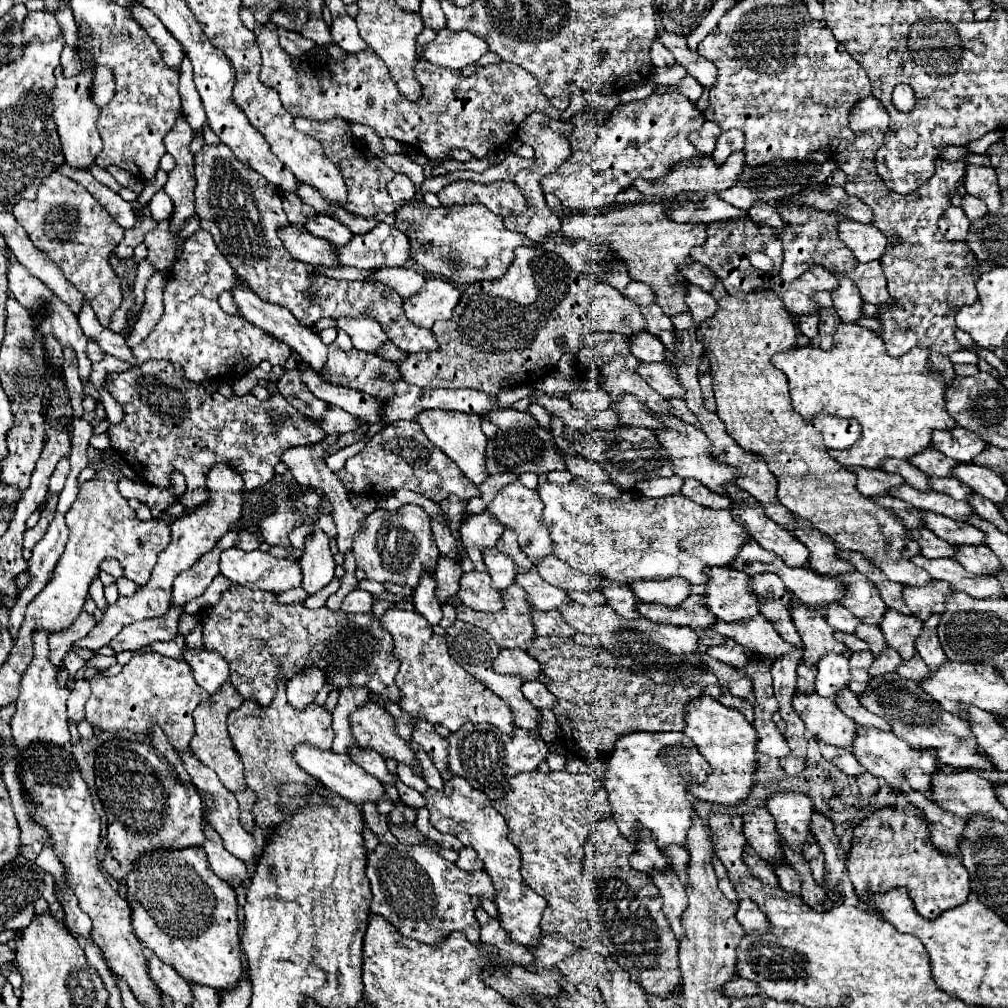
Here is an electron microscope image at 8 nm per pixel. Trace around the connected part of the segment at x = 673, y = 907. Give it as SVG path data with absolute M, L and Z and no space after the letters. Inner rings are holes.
M653 869L649 875L661 893L663 911L671 921L671 929L675 931L677 939L681 939L683 937L681 916L688 905L685 885L679 881L679 877L671 869Z

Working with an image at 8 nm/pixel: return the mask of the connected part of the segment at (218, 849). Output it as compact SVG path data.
M203 827L203 831L205 831L205 843L203 843L203 849L207 851L207 855L209 855L209 865L211 865L211 869L223 879L223 881L227 881L229 885L233 885L235 887L235 883L233 883L233 879L235 879L235 875L239 875L245 883L247 883L247 869L245 869L245 863L243 861L239 861L239 859L235 859L235 855L231 855L225 847L223 847L223 841L215 835L215 831L211 831L211 827Z

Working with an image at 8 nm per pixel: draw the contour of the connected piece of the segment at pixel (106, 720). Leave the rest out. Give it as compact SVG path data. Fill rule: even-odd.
M159 653L133 655L119 675L95 675L89 683L91 697L85 703L85 715L91 725L103 731L127 731L135 737L147 737L151 725L159 723L175 749L189 749L191 737L195 735L191 713L203 699L209 699L209 693L193 683L191 669L183 659L163 657Z

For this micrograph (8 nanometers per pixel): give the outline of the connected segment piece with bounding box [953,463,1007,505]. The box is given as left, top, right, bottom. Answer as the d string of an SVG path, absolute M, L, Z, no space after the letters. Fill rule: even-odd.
M959 463L953 469L955 477L963 483L967 483L975 493L983 495L985 499L991 499L993 503L1001 505L1005 501L1007 495L1007 485L1003 483L1003 479L999 479L997 473L993 473L991 469L979 467L975 463Z

